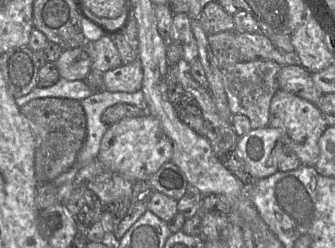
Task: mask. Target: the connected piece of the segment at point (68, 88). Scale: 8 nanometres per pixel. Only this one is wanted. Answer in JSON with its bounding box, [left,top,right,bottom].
[16,78,92,108]

